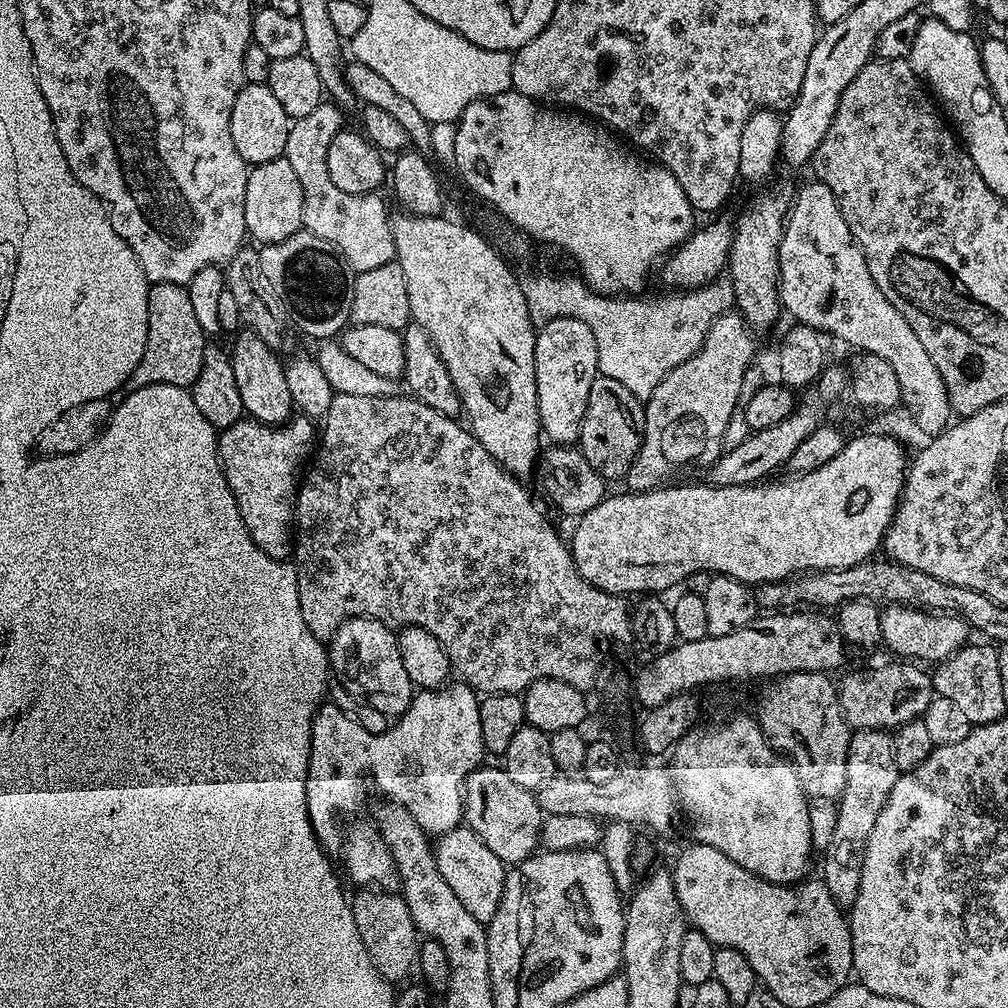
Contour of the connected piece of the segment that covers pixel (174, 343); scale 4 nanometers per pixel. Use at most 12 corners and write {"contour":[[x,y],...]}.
{"contour":[[151,283],[129,389],[189,389],[206,334],[185,285]]}

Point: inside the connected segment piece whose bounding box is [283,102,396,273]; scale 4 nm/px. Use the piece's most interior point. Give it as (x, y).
(359, 225)

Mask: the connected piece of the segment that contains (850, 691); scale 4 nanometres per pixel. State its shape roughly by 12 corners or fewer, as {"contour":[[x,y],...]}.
{"contour":[[916,662],[838,680],[853,729],[895,730],[934,697]]}

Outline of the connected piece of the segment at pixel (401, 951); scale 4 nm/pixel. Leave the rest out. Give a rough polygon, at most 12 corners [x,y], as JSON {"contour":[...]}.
{"contour":[[403,895],[351,897],[358,934],[386,982],[417,967]]}

